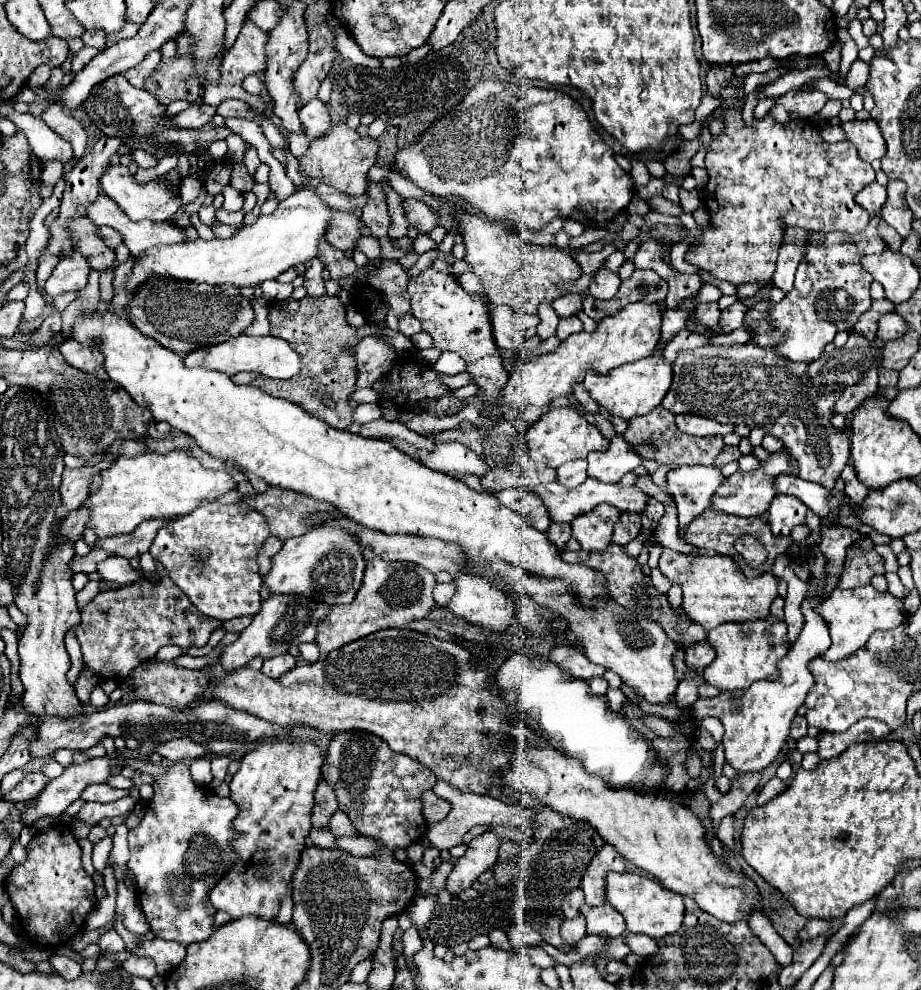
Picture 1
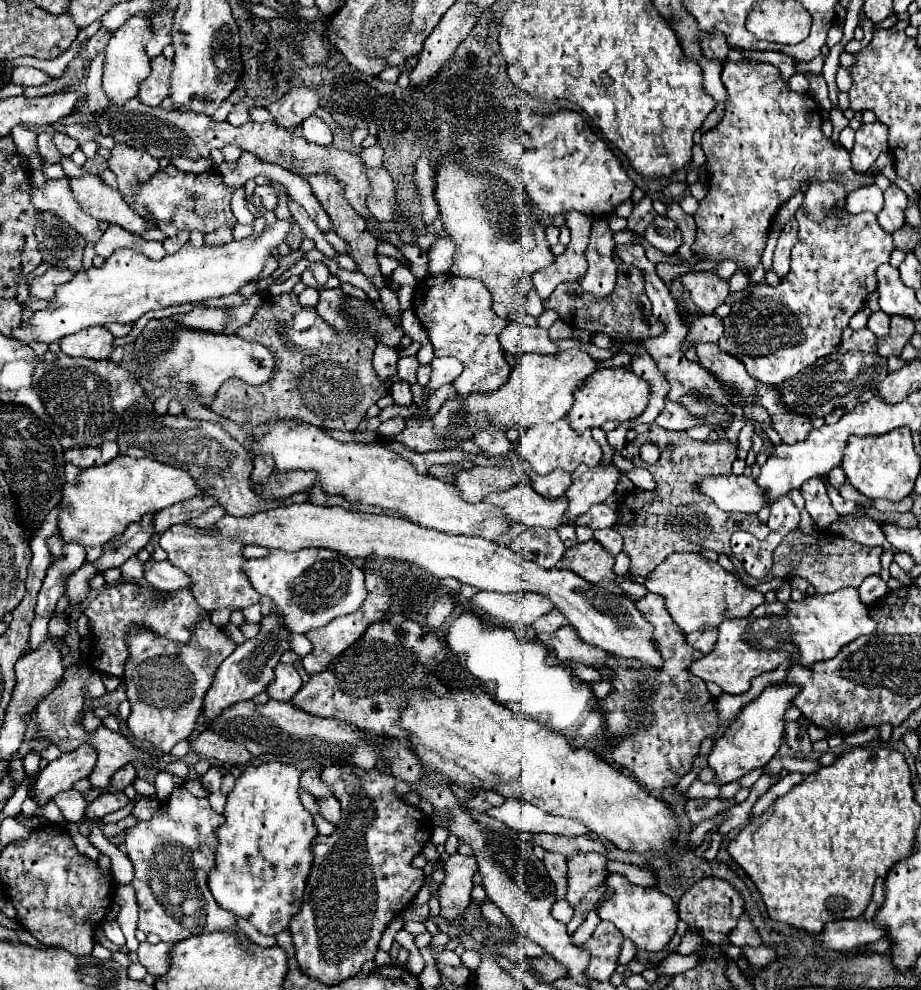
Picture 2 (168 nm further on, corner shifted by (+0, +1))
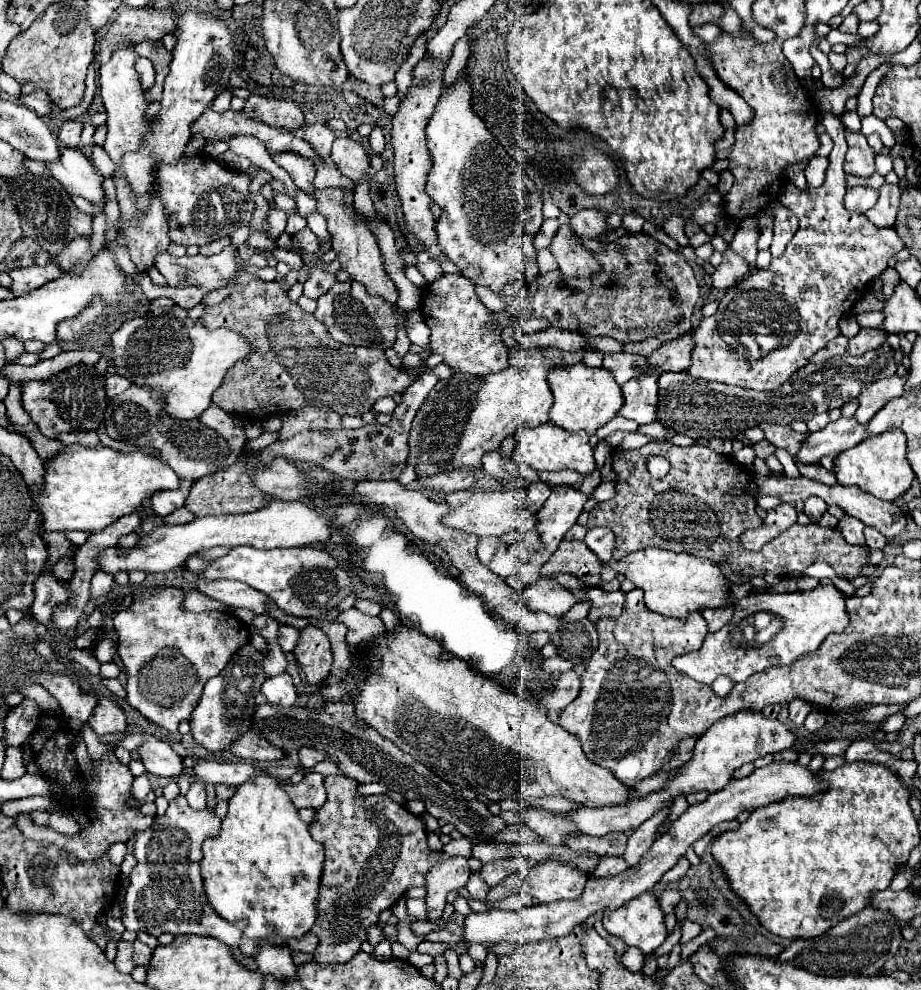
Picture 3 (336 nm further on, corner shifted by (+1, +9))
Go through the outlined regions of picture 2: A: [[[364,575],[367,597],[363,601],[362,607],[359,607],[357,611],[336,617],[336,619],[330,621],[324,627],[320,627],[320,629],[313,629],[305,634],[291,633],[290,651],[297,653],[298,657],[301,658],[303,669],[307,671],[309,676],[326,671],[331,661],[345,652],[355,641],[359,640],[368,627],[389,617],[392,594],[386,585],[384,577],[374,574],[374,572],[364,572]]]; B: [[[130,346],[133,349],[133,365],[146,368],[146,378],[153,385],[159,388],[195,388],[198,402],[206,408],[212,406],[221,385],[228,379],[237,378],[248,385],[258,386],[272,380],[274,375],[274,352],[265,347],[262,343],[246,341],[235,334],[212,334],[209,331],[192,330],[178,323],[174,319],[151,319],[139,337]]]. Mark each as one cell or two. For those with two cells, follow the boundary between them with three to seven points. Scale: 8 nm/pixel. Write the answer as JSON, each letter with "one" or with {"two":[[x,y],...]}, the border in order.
{"A":{"two":[[304,634],[310,643],[311,649],[301,660]]},"B":"one"}

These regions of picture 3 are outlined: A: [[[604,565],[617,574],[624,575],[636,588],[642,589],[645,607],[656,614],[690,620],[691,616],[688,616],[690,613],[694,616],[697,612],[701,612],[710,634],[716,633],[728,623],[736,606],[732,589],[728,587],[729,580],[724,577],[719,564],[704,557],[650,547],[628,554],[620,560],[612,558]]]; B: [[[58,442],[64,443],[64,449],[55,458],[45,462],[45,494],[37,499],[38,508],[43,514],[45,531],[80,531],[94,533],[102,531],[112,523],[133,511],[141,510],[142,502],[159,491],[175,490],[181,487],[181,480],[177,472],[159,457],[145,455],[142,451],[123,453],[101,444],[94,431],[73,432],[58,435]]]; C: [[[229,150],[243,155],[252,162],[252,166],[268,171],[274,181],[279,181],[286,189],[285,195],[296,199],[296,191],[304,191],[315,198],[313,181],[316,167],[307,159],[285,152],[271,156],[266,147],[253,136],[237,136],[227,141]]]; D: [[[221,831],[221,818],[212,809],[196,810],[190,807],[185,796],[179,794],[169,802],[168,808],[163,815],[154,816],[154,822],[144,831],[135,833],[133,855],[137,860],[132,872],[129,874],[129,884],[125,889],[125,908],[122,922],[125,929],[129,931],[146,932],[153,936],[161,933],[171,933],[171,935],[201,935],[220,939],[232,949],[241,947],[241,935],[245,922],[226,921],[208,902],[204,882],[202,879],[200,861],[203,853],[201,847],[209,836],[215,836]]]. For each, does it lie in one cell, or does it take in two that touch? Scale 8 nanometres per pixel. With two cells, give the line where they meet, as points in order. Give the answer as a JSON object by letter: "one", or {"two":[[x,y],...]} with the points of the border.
{"A":{"two":[[735,603],[732,602],[728,606],[725,605],[717,608],[706,607],[700,611]]},"B":{"two":[[101,444],[96,446],[65,446]]},"C":{"two":[[273,156],[272,159],[285,171],[297,188]]},"D":"one"}

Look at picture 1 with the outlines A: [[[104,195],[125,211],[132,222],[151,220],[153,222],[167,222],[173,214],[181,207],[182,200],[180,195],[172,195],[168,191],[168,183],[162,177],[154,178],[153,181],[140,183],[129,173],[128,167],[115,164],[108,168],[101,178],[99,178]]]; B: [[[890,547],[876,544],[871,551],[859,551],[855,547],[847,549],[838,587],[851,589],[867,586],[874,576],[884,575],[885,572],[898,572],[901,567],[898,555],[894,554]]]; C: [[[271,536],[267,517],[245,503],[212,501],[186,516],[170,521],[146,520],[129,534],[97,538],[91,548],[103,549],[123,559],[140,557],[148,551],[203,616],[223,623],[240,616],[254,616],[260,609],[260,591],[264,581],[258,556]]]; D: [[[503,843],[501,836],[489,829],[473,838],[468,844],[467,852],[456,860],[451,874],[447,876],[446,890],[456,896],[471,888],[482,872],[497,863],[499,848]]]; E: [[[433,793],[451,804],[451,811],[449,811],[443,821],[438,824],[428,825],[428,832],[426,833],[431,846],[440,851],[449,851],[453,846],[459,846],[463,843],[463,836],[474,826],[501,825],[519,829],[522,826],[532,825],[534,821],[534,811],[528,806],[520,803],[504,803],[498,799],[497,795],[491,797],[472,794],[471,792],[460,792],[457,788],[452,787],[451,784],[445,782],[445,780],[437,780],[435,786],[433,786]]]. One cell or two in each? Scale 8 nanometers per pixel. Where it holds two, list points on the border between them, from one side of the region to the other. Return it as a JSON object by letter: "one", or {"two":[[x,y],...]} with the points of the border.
{"A":"one","B":{"two":[[874,551],[882,558],[885,571]]},"C":{"two":[[168,522],[156,532],[150,542],[148,551]]},"D":"one","E":"one"}

